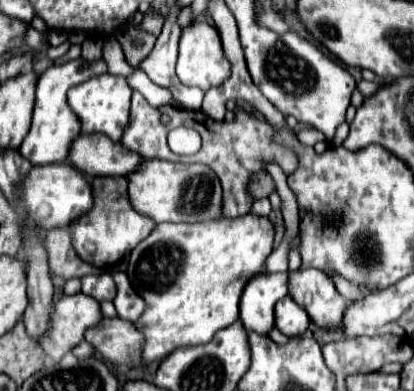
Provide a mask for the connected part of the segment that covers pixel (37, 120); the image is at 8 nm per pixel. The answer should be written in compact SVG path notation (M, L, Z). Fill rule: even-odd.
M76 58L76 60L70 60L62 66L48 68L38 78L32 128L30 128L28 136L24 138L20 150L18 150L22 154L22 158L32 162L32 166L44 166L44 164L56 164L56 162L66 162L68 160L70 146L76 140L76 136L80 136L80 122L72 114L72 110L66 102L66 92L72 86L78 86L78 84L86 82L90 76L98 76L98 74L104 74L104 72L106 72L104 60L90 64L90 62L84 62L82 58Z

